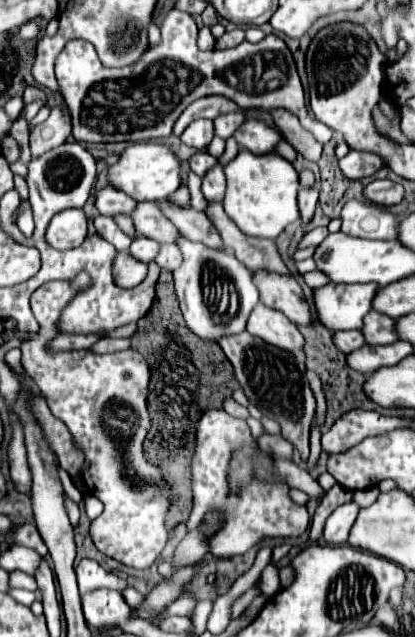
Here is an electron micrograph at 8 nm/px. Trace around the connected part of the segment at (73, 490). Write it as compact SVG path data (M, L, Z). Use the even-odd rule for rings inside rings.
M55 454L55 462L58 466L58 476L62 483L64 491L69 496L69 498L71 498L76 504L79 504L82 501L83 496L74 485L69 474L65 470L63 470L59 465L56 454Z

